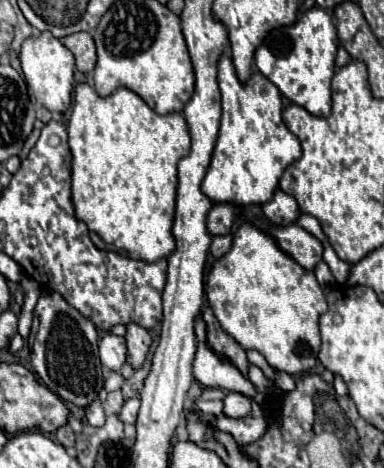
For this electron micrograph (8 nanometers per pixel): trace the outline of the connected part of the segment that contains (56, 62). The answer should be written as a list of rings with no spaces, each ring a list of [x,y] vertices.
[[[40,32],[38,36],[30,36],[24,40],[20,50],[22,72],[28,88],[34,92],[36,102],[48,108],[50,112],[66,112],[72,104],[72,84],[74,84],[74,56],[62,44],[62,40],[54,38],[50,32]]]

